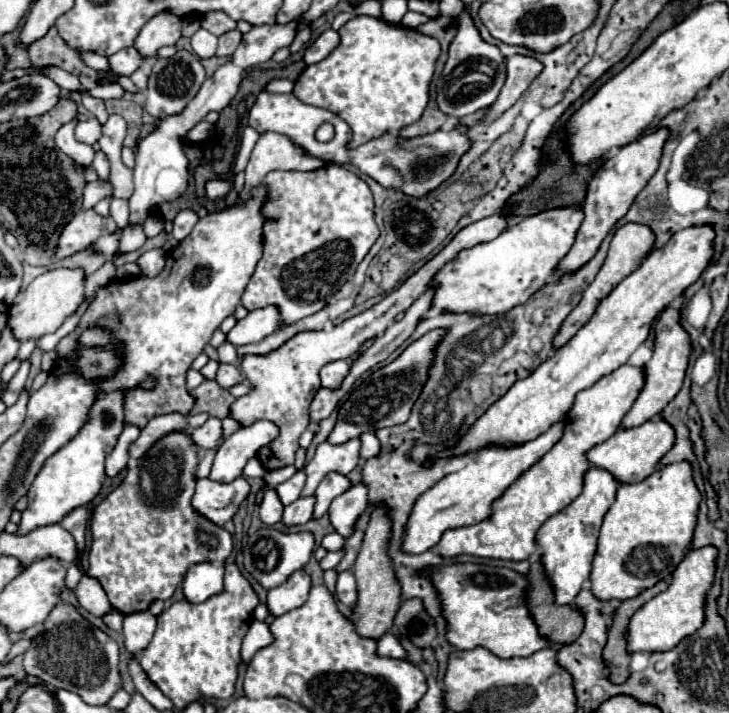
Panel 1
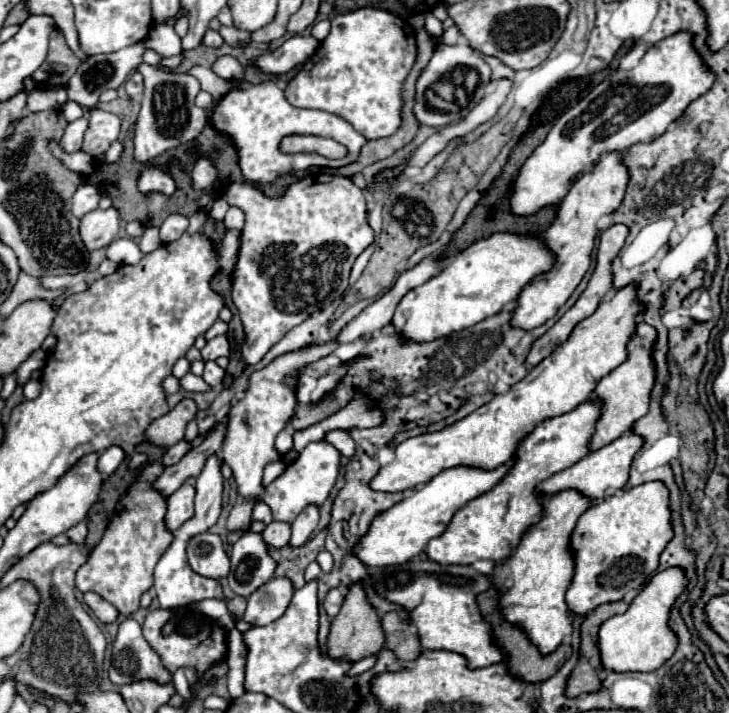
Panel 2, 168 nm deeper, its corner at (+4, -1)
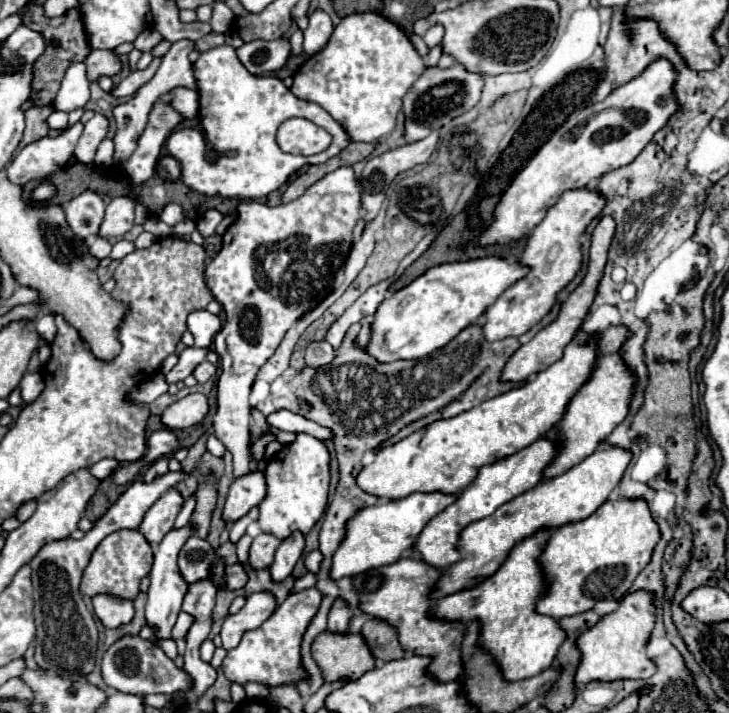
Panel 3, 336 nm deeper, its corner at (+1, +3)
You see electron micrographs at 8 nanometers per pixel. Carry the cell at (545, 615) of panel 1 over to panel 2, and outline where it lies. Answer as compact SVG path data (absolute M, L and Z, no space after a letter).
M485 591L483 595L477 595L477 603L479 603L479 609L481 613L485 615L485 619L491 623L493 627L493 635L495 639L499 641L499 645L509 653L507 657L507 665L509 665L509 671L525 681L531 681L531 683L539 683L543 679L549 679L569 657L571 657L571 645L565 645L561 643L551 655L539 655L539 649L527 639L527 635L523 633L521 627L515 627L515 623L507 623L503 619L503 615L499 615L499 607L495 607L495 591Z

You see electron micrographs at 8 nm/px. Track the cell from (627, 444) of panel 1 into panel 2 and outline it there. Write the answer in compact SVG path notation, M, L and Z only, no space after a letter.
M627 431L619 439L615 439L613 443L609 443L597 451L591 451L587 457L583 457L581 461L577 461L569 469L563 469L563 471L555 473L553 477L549 477L547 481L543 481L539 485L539 491L543 491L549 497L557 495L559 491L565 491L565 489L577 489L591 499L603 499L607 495L613 495L615 491L625 487L625 483L629 479L631 463L641 447L643 447L643 439L639 439L639 435L635 435L635 431Z

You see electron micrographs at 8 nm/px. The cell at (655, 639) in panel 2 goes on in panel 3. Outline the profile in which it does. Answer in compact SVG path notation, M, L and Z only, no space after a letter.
M646 591L624 595L616 611L604 615L594 627L584 631L576 639L580 663L574 675L574 685L586 685L590 681L610 683L620 679L648 679L650 675L654 675L656 665L646 657L646 643L652 629L654 629L652 595Z

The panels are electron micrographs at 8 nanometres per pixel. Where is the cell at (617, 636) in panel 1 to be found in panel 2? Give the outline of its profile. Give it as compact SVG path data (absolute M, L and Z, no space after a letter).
M625 601L605 603L603 607L597 607L595 611L591 611L587 615L587 619L581 623L581 657L567 681L565 693L569 697L603 689L603 681L601 681L603 665L601 665L601 655L599 655L599 627L613 615L627 611L627 607L629 607L629 603L625 603Z

